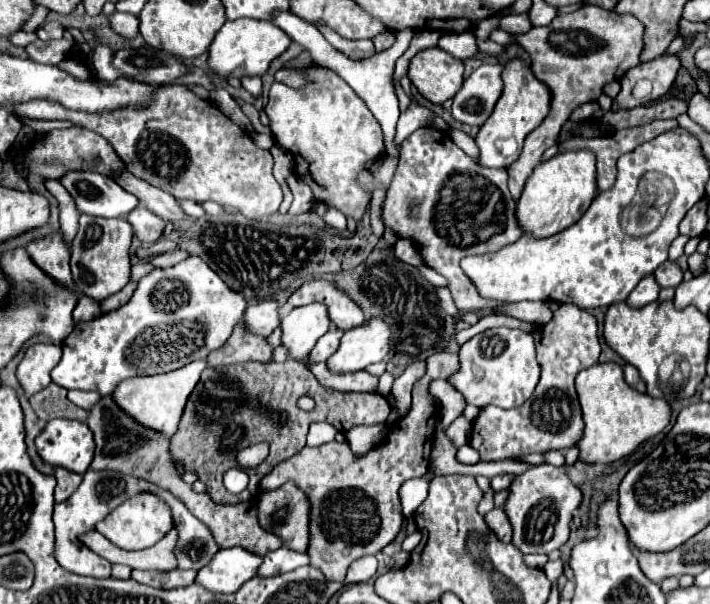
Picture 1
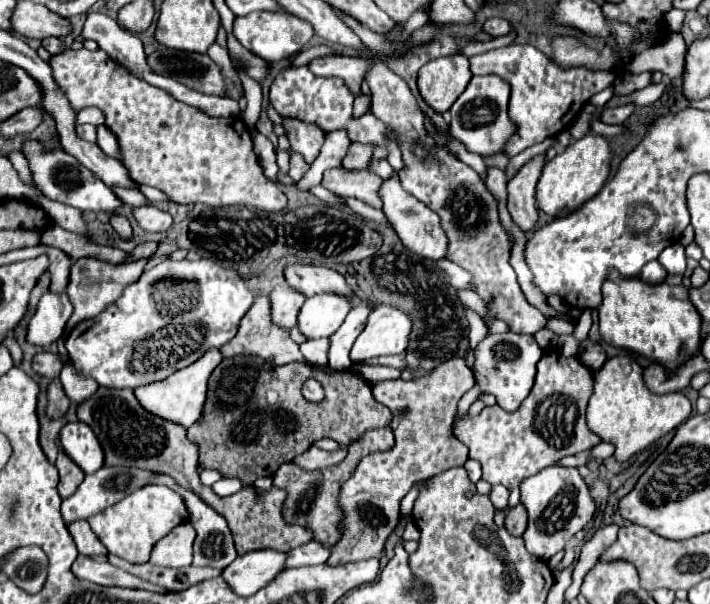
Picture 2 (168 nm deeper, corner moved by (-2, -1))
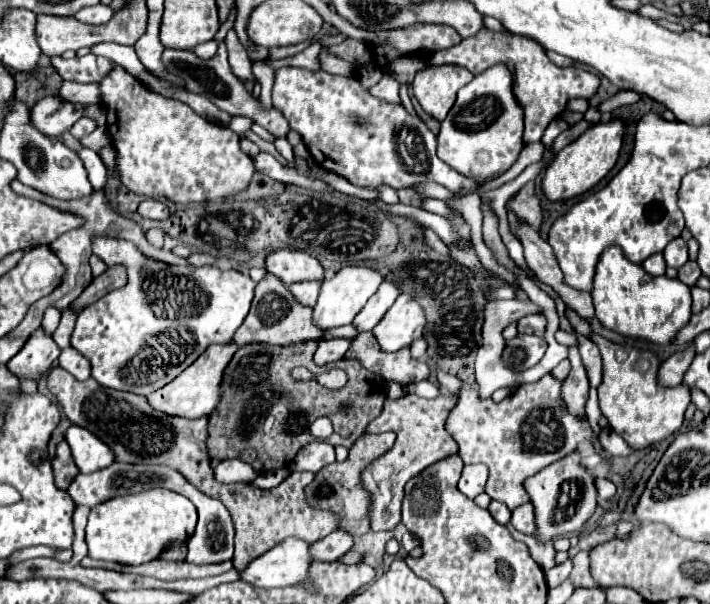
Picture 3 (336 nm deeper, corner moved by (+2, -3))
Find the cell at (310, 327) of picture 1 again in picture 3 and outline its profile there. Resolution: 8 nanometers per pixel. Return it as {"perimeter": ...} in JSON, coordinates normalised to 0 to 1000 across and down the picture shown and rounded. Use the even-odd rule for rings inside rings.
{"perimeter":[[[485,442],[485,445],[479,445],[470,455],[470,462],[459,462],[454,469],[448,498],[439,512],[442,538],[451,541],[454,548],[470,545],[479,538],[493,538],[499,522],[515,505],[515,498],[527,488],[527,482],[535,475],[535,469],[538,469],[538,455],[527,445],[518,445],[518,442]]]}

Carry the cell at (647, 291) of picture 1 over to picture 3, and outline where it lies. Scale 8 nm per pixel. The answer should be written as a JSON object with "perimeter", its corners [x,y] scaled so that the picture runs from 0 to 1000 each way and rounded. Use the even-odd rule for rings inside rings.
{"perimeter":[[[932,419],[915,422],[915,429],[910,429],[910,432],[904,435],[904,442],[907,442],[907,449],[915,452],[915,455],[935,455],[938,435],[935,435],[935,429],[932,429]]]}

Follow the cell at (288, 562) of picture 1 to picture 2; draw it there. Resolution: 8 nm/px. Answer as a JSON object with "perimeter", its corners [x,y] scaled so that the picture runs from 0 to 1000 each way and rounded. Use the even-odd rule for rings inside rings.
{"perimeter":[[[437,896],[425,906],[417,906],[406,916],[406,939],[423,939],[423,935],[448,935],[448,932],[459,932],[459,925],[465,922],[465,909],[456,906],[448,896]]]}

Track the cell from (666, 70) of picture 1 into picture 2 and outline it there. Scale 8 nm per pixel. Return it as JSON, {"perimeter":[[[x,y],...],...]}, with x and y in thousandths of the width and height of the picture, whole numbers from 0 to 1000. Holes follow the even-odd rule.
{"perimeter":[[[876,174],[876,177],[865,177],[865,180],[851,180],[845,190],[845,200],[854,207],[876,207],[887,187],[893,184],[893,174]]]}

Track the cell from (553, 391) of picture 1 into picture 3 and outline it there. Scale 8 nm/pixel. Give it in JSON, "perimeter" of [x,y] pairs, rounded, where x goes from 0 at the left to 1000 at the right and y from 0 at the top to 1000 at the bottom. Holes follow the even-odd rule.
{"perimeter":[[[624,611],[615,613],[615,631],[621,642],[645,654],[645,667],[631,687],[628,714],[639,724],[639,730],[648,740],[648,757],[654,767],[682,767],[687,770],[687,796],[685,796],[685,816],[693,826],[701,826],[715,836],[715,843],[727,843],[744,829],[744,820],[735,806],[738,793],[758,783],[761,776],[772,773],[775,767],[794,760],[797,753],[811,750],[814,737],[820,730],[839,730],[839,717],[834,714],[825,690],[811,690],[800,680],[794,661],[792,661],[792,631],[777,624],[775,618],[758,627],[755,634],[741,634],[727,644],[724,654],[713,657],[704,667],[696,667],[693,661],[676,661],[673,651],[654,631],[642,627]]]}

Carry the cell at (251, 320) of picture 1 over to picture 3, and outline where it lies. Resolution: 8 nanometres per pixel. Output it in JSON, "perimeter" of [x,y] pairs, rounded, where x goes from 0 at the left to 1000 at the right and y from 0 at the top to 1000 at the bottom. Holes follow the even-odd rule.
{"perimeter":[[[411,469],[406,472],[406,482],[414,488],[414,495],[428,508],[442,508],[451,469]]]}

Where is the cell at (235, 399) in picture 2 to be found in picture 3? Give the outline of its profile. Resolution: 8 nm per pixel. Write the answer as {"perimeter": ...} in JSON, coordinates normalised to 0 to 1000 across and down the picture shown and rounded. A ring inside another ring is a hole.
{"perimeter":[[[431,565],[431,568],[420,568],[420,571],[414,571],[414,575],[375,575],[375,571],[349,571],[349,575],[338,575],[332,584],[330,584],[330,591],[327,591],[327,598],[324,598],[324,604],[315,611],[315,621],[313,621],[313,634],[310,634],[310,644],[313,644],[313,661],[310,661],[310,667],[307,667],[307,674],[296,684],[296,690],[293,690],[293,727],[290,727],[290,737],[293,737],[293,753],[296,753],[296,760],[307,760],[307,763],[313,763],[313,760],[327,760],[327,757],[332,757],[332,760],[346,760],[363,783],[377,783],[377,780],[383,780],[383,776],[397,776],[397,773],[406,773],[408,767],[411,767],[411,760],[417,757],[417,750],[431,737],[431,733],[437,733],[442,724],[439,724],[439,717],[437,717],[437,704],[448,694],[448,690],[462,690],[465,697],[468,697],[468,704],[470,704],[470,717],[462,724],[462,733],[468,733],[468,737],[485,737],[485,740],[496,740],[496,733],[515,714],[515,707],[518,707],[518,700],[521,697],[527,697],[535,684],[538,684],[538,667],[541,667],[541,661],[544,661],[544,654],[541,654],[541,627],[535,627],[532,621],[527,621],[527,618],[521,618],[521,614],[515,614],[513,608],[507,608],[501,598],[487,598],[487,594],[482,594],[479,601],[473,601],[473,604],[465,604],[465,608],[448,608],[448,604],[442,604],[442,598],[439,598],[439,588],[442,588],[442,581],[445,581],[445,565]],[[417,604],[428,604],[428,608],[434,608],[437,614],[439,614],[439,621],[442,621],[442,627],[439,631],[417,631],[417,627],[411,627],[408,624],[408,611],[411,608],[417,608]],[[468,608],[482,608],[482,614],[487,614],[487,621],[490,621],[490,634],[482,641],[482,644],[476,644],[476,647],[468,647],[468,644],[459,644],[459,641],[454,641],[451,634],[448,634],[448,618],[454,618],[454,614],[462,614],[462,611],[468,611]]]}

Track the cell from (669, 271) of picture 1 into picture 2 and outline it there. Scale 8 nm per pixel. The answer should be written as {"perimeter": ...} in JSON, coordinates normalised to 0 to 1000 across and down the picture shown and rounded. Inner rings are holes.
{"perimeter":[[[949,402],[944,409],[938,409],[927,432],[938,442],[941,452],[963,452],[966,449],[966,419],[963,419],[963,406]]]}

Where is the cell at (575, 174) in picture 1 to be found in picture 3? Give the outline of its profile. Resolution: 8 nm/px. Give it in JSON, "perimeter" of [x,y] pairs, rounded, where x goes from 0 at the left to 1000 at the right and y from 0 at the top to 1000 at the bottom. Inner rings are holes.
{"perimeter":[[[859,197],[856,204],[842,204],[831,210],[820,227],[797,240],[780,260],[780,267],[775,270],[772,283],[763,293],[763,323],[777,336],[800,333],[842,306],[856,290],[856,283],[868,273],[876,243],[876,224],[879,224],[879,204],[873,197]]]}

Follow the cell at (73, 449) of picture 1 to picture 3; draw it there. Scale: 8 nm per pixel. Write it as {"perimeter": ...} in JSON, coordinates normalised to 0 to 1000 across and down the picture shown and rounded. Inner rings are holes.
{"perimeter":[[[101,704],[93,714],[93,730],[101,743],[113,783],[132,783],[138,776],[152,773],[161,763],[161,750],[155,747],[155,740],[149,740],[135,720],[130,720],[118,707]]]}

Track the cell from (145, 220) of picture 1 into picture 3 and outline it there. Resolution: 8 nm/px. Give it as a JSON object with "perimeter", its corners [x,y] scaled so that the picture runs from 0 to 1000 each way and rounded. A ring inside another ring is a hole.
{"perimeter":[[[206,329],[194,339],[194,353],[197,359],[203,363],[220,363],[220,366],[228,366],[228,363],[237,363],[239,353],[237,353],[237,343],[228,336],[228,333],[220,333],[220,329]]]}

